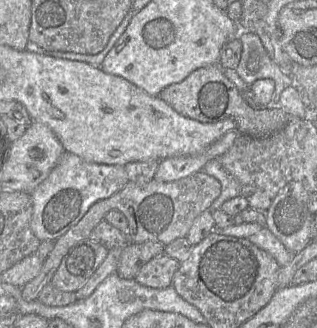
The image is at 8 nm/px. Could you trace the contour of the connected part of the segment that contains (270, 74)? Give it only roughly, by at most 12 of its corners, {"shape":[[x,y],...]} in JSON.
{"shape":[[241,31],[240,63],[223,69],[241,93],[259,79],[274,80],[268,107],[295,84],[272,60],[257,34]]}

